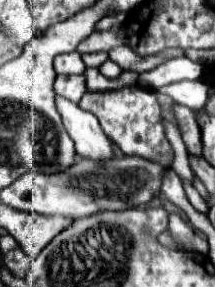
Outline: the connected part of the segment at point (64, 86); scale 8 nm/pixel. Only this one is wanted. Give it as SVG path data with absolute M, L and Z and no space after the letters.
M57 75L53 89L55 89L55 95L65 97L71 103L79 103L83 93L87 91L83 75Z

